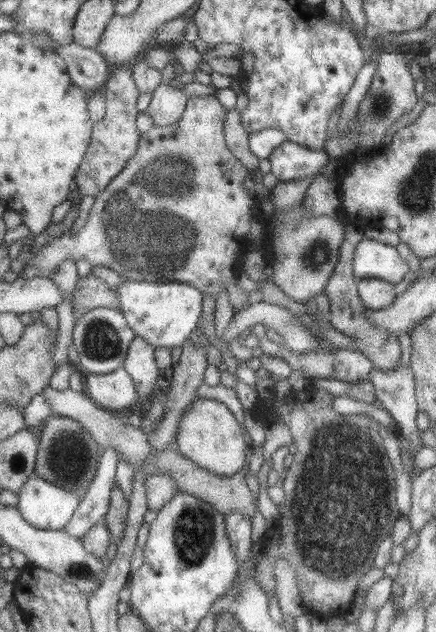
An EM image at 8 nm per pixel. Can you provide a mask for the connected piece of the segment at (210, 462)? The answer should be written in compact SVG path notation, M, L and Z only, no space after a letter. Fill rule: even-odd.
M198 398L182 418L175 446L182 455L195 461L200 467L222 477L230 477L249 465L253 445L245 430L228 405L214 399Z

